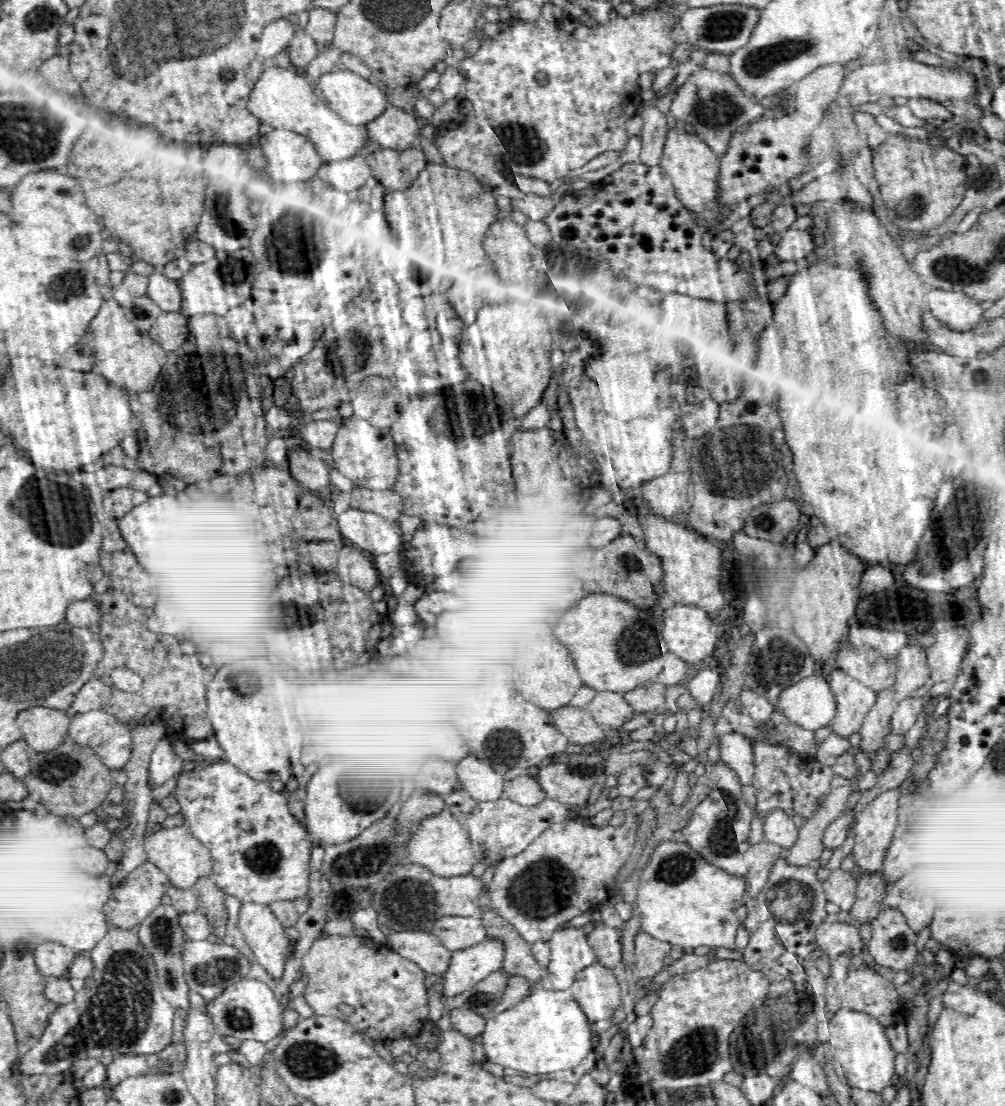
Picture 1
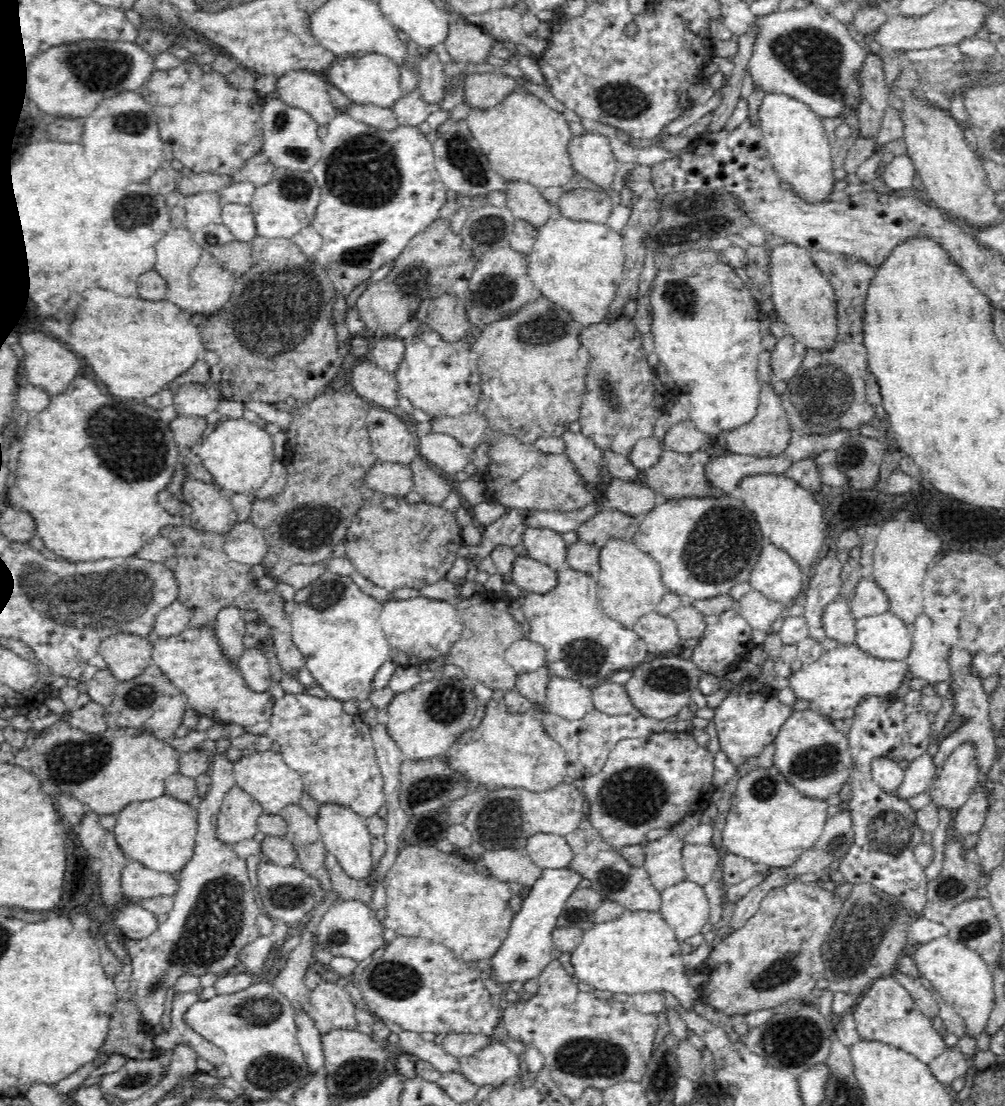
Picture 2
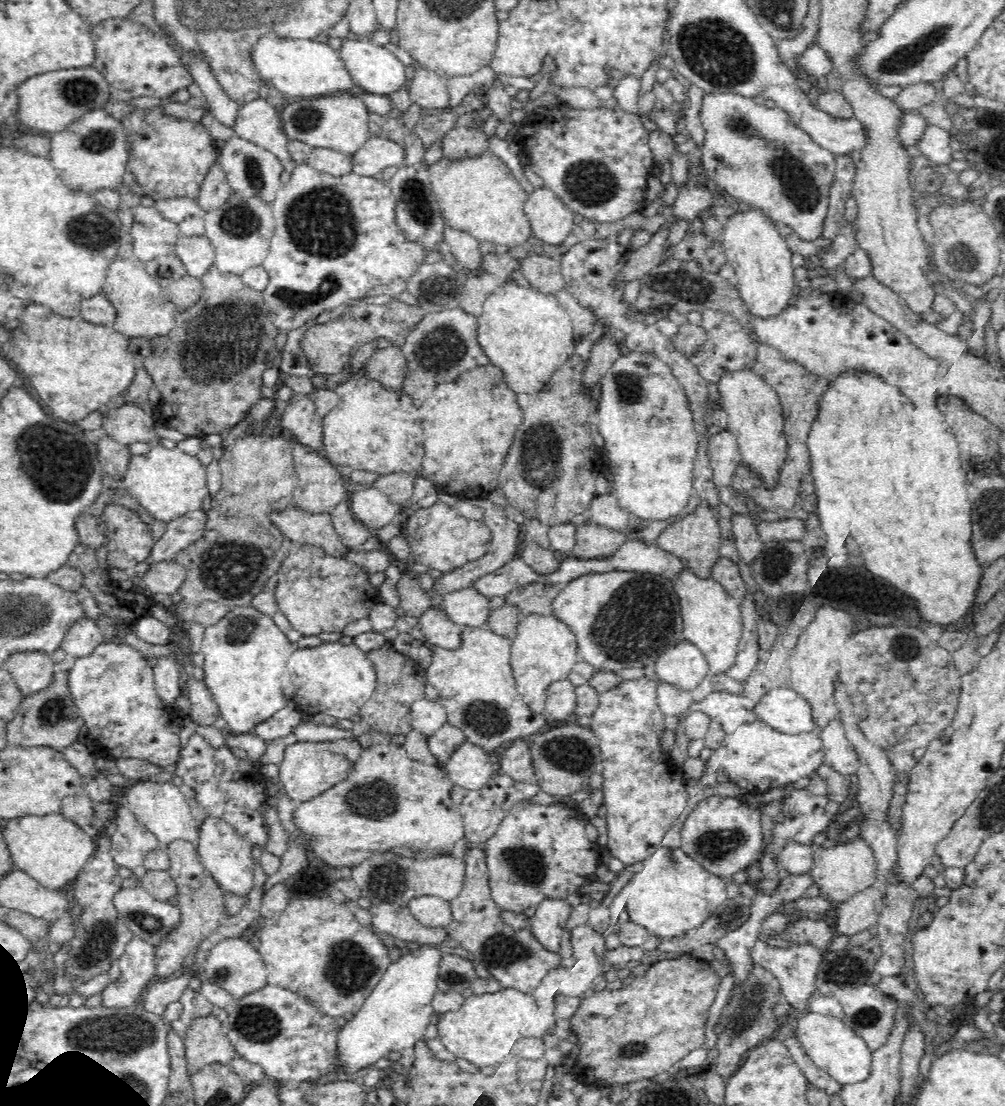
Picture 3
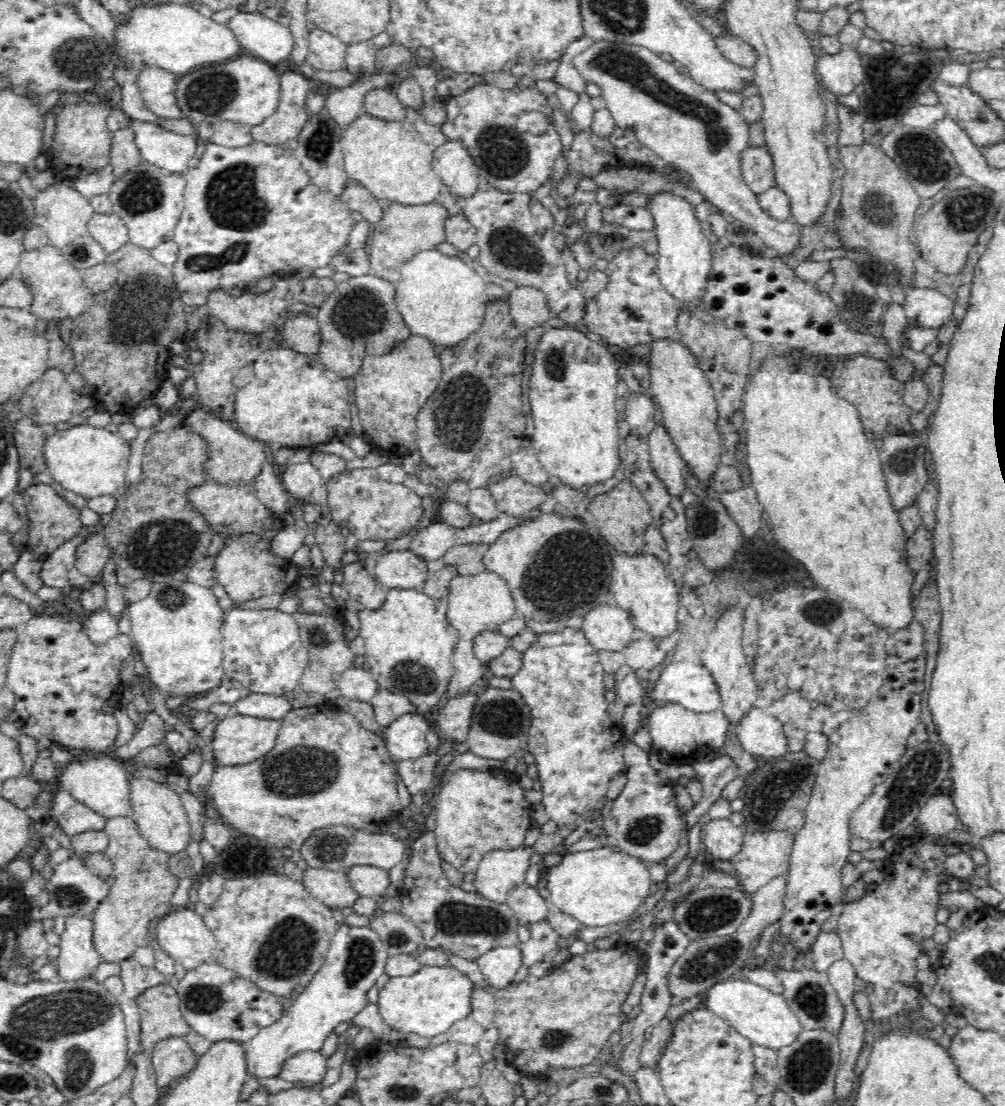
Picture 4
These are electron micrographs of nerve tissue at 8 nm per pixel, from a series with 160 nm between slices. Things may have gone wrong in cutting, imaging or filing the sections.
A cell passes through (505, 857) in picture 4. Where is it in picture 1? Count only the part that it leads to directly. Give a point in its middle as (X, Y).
(570, 953)

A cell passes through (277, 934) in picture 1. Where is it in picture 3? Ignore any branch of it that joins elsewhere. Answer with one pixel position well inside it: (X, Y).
(220, 848)

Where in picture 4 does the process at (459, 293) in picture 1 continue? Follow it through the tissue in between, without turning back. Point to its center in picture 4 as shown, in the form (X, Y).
(358, 198)

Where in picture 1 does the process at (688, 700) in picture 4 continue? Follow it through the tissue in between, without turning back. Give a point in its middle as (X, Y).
(810, 702)

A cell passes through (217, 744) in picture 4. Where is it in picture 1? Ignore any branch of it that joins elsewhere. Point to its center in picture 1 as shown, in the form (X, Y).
(342, 800)

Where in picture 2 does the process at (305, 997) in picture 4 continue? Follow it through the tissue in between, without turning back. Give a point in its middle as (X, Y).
(528, 947)

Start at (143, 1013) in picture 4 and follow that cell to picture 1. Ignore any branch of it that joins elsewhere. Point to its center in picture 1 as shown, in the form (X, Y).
(234, 1091)

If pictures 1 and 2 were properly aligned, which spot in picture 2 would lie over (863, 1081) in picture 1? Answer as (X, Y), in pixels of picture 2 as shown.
(978, 1012)

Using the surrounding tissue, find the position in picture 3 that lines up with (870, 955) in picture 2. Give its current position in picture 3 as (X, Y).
(767, 1030)

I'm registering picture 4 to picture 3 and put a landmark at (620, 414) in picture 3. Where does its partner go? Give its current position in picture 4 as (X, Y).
(547, 376)

